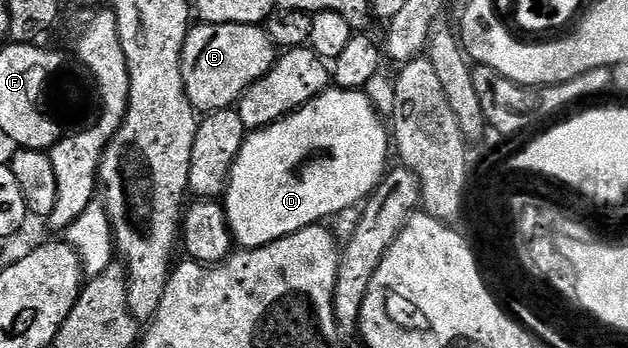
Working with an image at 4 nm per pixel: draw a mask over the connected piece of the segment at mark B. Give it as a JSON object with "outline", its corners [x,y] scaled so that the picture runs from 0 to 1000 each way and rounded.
{"outline":[[[395,69],[304,72],[290,141],[293,253],[311,319],[371,307],[385,267],[422,218],[439,175],[439,135],[417,75]]]}

